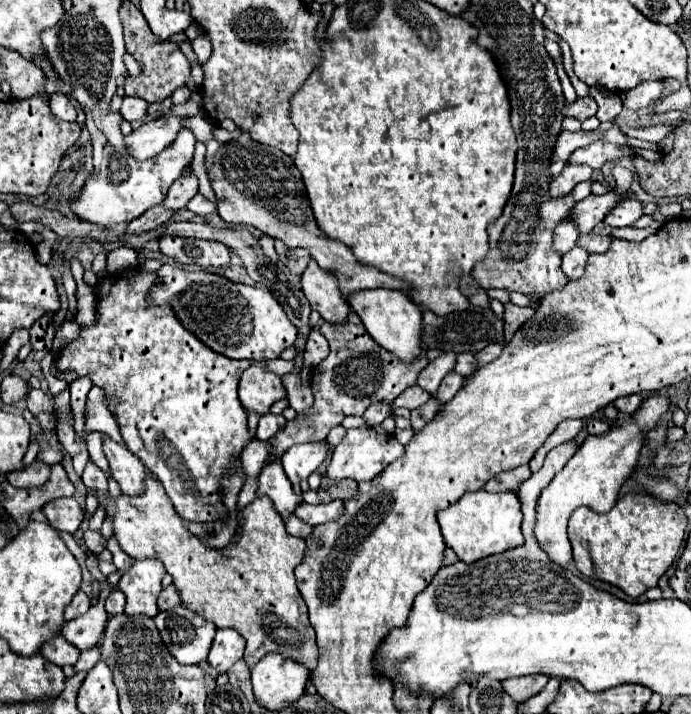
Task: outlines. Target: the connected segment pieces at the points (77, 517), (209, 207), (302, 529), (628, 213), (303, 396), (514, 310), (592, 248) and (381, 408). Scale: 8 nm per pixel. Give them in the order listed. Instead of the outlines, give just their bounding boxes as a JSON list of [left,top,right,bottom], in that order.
[[42,497,84,533],[186,193,216,215],[286,515,312,539],[604,199,644,227],[284,371,314,415],[504,303,534,341],[578,233,612,253],[364,403,392,427]]

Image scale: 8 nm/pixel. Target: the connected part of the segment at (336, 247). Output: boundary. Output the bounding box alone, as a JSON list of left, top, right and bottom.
[212,133,408,299]

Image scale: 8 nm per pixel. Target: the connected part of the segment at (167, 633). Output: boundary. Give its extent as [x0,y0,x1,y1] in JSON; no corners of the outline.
[154,603,216,665]

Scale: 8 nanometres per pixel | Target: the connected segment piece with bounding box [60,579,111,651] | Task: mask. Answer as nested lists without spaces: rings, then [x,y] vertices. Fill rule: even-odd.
[[[107,579],[100,581],[100,588],[98,603],[92,605],[84,615],[64,623],[64,627],[60,631],[80,651],[86,651],[86,649],[92,649],[98,645],[98,641],[104,633],[106,621],[108,621],[108,613],[104,611],[104,601],[111,593],[111,586]]]

